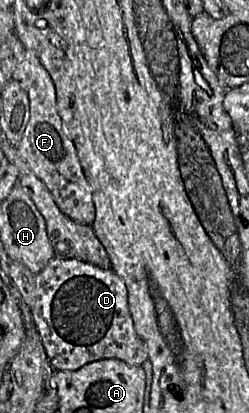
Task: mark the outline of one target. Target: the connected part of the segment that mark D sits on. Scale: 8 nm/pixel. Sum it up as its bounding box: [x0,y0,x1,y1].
[29,258,148,371]

